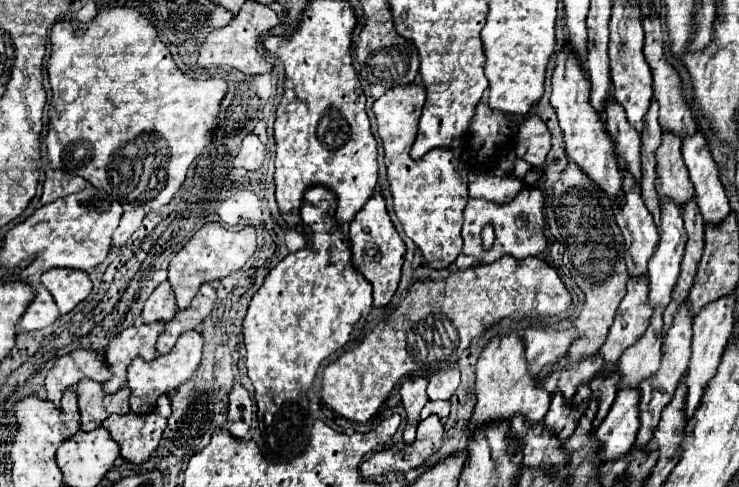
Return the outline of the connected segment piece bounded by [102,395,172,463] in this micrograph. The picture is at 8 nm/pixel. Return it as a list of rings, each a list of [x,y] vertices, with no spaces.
[[[162,395],[156,403],[156,409],[148,415],[114,415],[108,417],[102,427],[112,435],[120,445],[120,455],[130,463],[144,463],[150,459],[152,451],[158,447],[162,431],[166,429],[166,419],[170,417],[172,407],[168,395]]]

